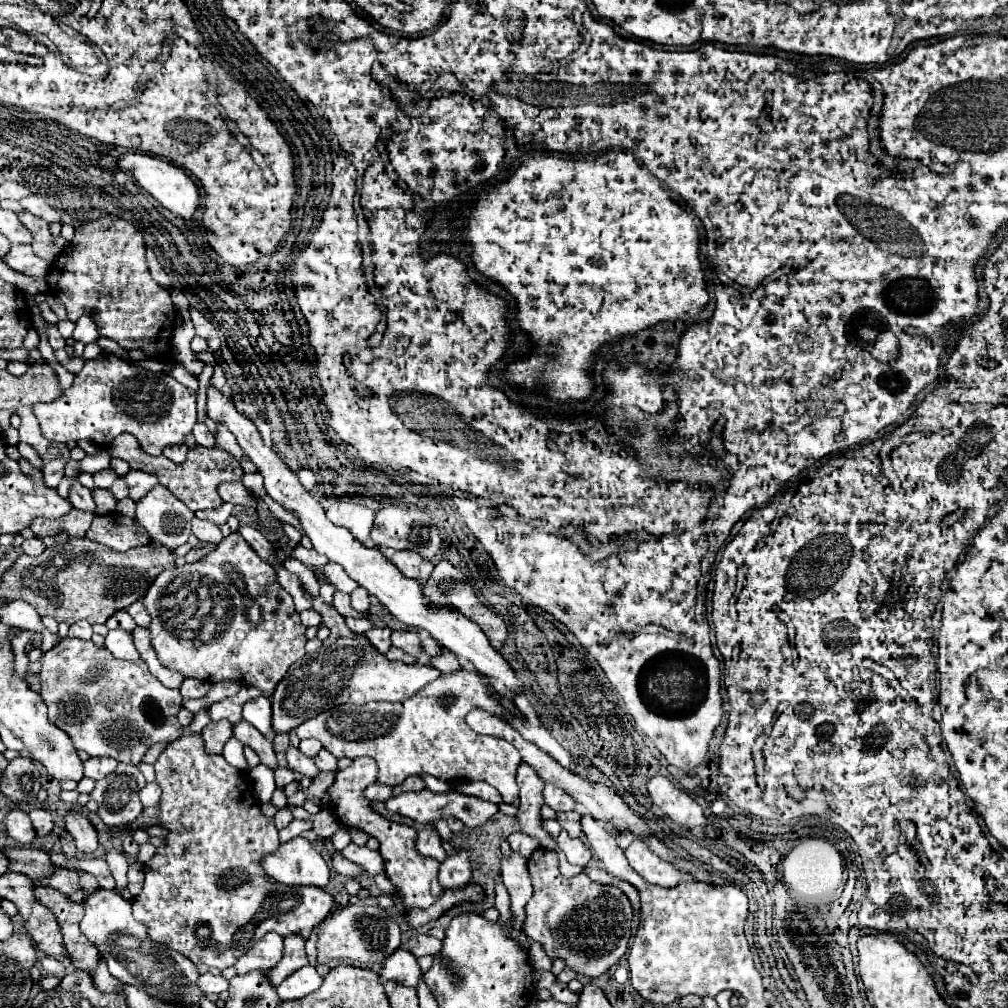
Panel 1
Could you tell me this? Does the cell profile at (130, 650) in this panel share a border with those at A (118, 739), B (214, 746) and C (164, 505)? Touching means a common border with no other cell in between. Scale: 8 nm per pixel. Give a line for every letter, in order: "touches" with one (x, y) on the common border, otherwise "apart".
A: touches (119, 658)
B: apart
C: apart

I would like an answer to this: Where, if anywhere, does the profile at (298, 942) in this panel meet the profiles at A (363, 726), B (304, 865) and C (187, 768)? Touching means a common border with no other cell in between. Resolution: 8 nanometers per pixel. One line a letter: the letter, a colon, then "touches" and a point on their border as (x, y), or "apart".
A: apart
B: apart
C: touches (296, 934)

